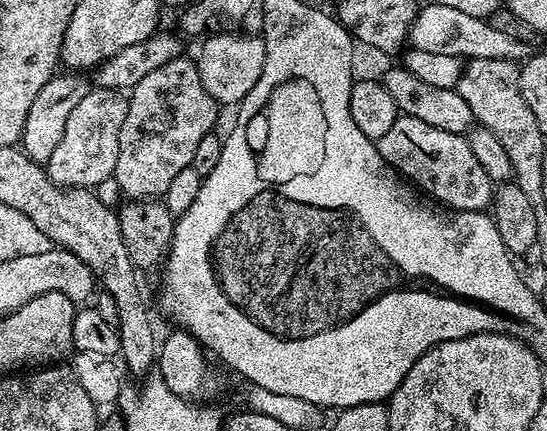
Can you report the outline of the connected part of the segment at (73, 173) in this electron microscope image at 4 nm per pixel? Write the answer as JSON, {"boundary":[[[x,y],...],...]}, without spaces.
{"boundary":[[[104,87],[90,88],[83,99],[79,99],[75,111],[67,115],[63,135],[59,139],[59,147],[51,154],[47,162],[49,177],[57,185],[63,185],[66,189],[93,189],[106,180],[112,178],[115,171],[115,163],[119,159],[119,131],[123,131],[123,119],[127,119],[127,107],[129,106],[126,94],[116,89]]]}

